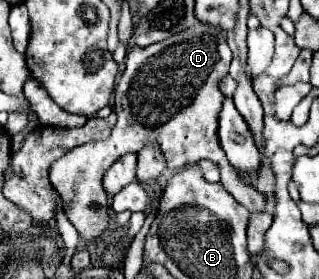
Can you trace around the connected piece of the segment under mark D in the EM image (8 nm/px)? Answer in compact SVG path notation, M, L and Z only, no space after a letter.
M197 21L193 27L175 33L173 37L153 43L149 47L131 47L127 57L125 57L125 69L119 77L117 89L115 89L115 113L117 113L117 123L111 131L111 135L105 141L93 141L79 145L77 149L71 149L65 157L55 161L51 165L49 177L53 187L61 193L65 201L65 215L67 219L75 225L79 235L85 241L95 241L105 229L107 229L107 207L108 196L102 186L105 171L127 151L139 153L143 145L147 143L159 143L169 169L181 169L185 165L195 165L201 159L209 159L219 165L221 169L221 185L235 197L237 203L247 207L251 213L253 211L265 211L265 195L259 193L253 185L245 183L237 169L229 163L225 153L221 153L221 143L217 141L217 115L221 113L223 105L223 93L219 89L223 77L229 73L229 63L231 63L231 49L227 45L225 33L217 29L217 25L205 25Z

